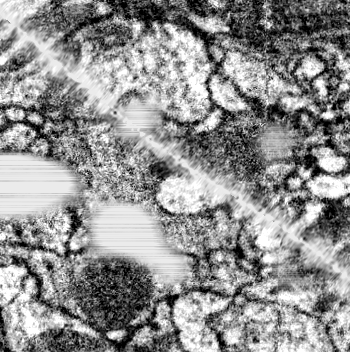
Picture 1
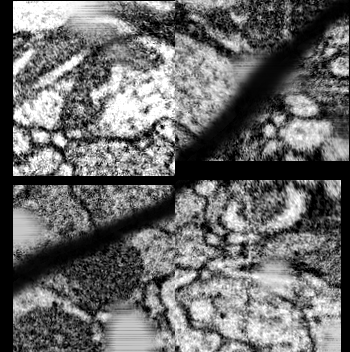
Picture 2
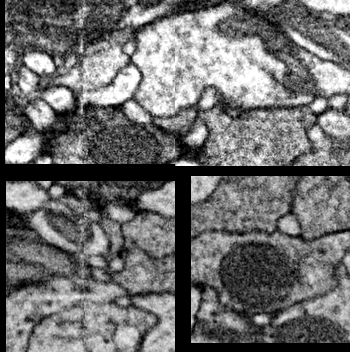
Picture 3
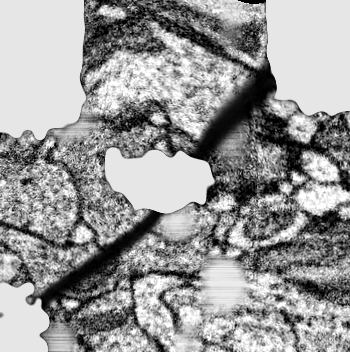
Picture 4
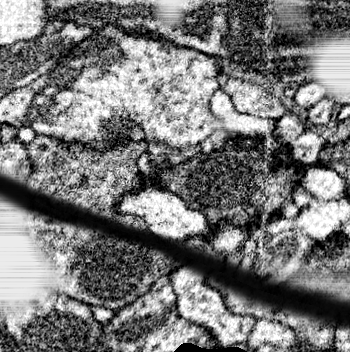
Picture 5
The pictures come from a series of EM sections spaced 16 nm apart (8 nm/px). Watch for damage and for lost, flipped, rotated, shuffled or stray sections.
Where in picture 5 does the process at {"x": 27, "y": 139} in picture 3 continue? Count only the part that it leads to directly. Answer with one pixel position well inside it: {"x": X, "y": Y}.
{"x": 324, "y": 184}

